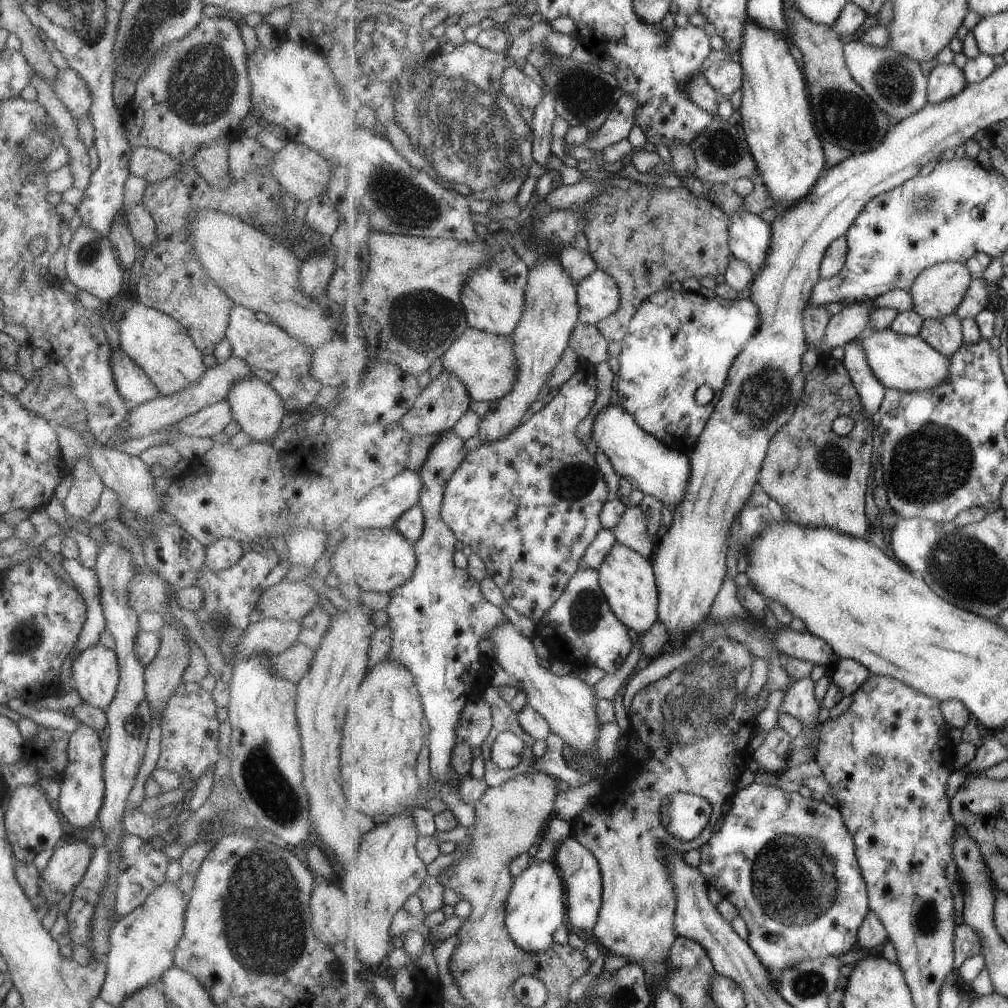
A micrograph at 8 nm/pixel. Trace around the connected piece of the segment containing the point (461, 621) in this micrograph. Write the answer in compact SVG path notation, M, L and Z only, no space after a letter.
M454 428L441 434L441 438L431 446L431 452L421 468L423 476L423 492L419 503L426 514L426 525L423 536L415 543L415 552L417 552L417 566L411 580L407 580L403 586L391 591L391 604L385 611L388 614L388 624L393 630L393 648L388 658L399 662L401 666L407 666L415 674L415 684L419 690L423 714L429 727L426 745L428 747L428 766L429 772L439 782L443 782L447 787L455 787L461 780L459 772L451 767L451 758L453 758L453 748L457 744L457 734L459 718L462 717L463 710L466 709L467 700L465 699L470 690L470 683L476 669L481 662L480 645L491 638L493 630L507 624L509 618L499 606L490 606L481 592L481 584L476 578L471 577L467 569L458 568L453 562L455 546L457 546L456 534L454 530L443 520L442 506L446 493L447 483L458 472L459 466L466 460L469 450L465 450L465 440L455 434Z

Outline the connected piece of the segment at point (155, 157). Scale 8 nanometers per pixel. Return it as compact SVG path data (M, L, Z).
M135 147L129 154L128 171L146 182L157 182L181 170L181 163L159 149Z

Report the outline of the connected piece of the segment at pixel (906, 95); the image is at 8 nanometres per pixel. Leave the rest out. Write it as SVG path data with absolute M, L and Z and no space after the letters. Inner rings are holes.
M859 37L845 44L844 52L851 74L855 80L871 95L877 106L899 121L919 112L929 103L928 76L923 74L919 62L911 60L905 54L895 52L889 46L878 47L863 44Z

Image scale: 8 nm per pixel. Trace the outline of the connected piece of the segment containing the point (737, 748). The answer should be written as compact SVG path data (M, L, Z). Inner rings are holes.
M719 636L690 662L639 690L629 710L633 728L643 734L643 743L651 742L645 749L649 758L641 762L627 756L628 763L623 771L615 778L603 782L597 794L588 799L584 809L571 820L572 836L595 854L603 870L603 904L593 930L594 936L607 953L626 956L633 963L641 964L649 973L647 976L651 976L657 985L665 984L665 978L669 976L667 958L679 935L676 931L678 892L675 891L675 880L671 878L667 854L663 854L663 850L673 847L673 850L685 849L691 852L707 844L721 816L727 813L723 806L739 792L737 780L744 770L752 766L748 744L755 736L760 712L755 712L757 698L749 700L746 696L754 673L755 657L747 644L737 642L731 636ZM679 792L708 798L714 808L709 824L692 841L675 838L663 824L661 808L664 799Z

